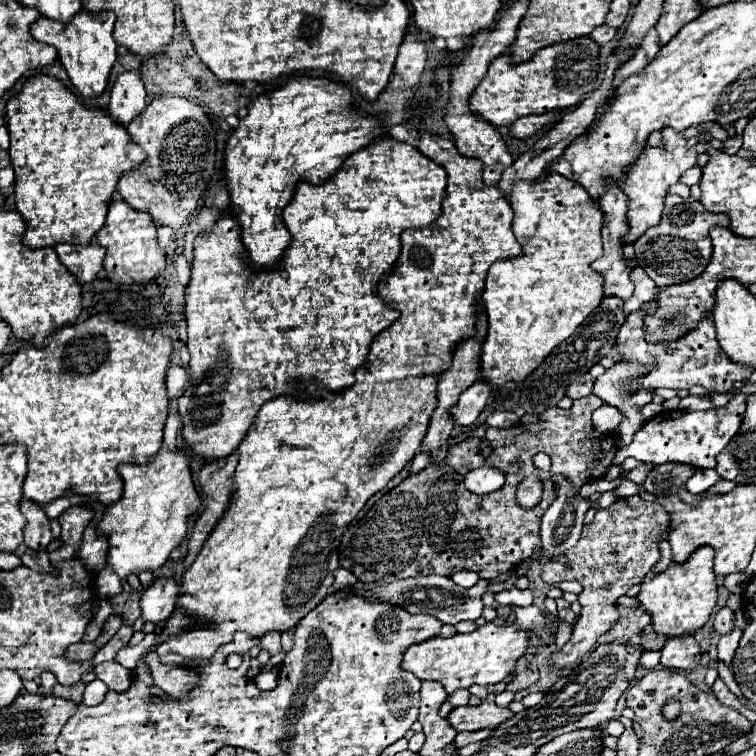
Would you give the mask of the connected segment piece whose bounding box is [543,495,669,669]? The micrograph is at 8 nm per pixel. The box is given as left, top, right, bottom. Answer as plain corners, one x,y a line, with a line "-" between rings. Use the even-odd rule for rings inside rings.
639,495
623,497
607,509
599,509
593,521
583,527
579,543
545,565
545,583
579,581
583,585
583,591
579,595
583,611
579,621
573,625
571,639
551,655
555,669
577,665
583,659
583,655
587,655
595,647
595,641
615,625
619,617
615,609
617,597
625,595
631,585
639,585
643,577
659,561
659,543
667,525
667,511
657,501
649,503

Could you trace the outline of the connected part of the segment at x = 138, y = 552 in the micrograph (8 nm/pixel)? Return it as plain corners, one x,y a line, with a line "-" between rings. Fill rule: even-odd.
167,445
159,449
149,465
119,465
119,475
123,477
123,495
121,499
105,511
105,517
97,525
97,533
103,533
109,541
107,565
125,581
131,573
139,575
141,571
157,571
169,559
171,551
181,545
187,533
187,517
197,511
201,505
195,485
191,481
189,461
181,451
169,451

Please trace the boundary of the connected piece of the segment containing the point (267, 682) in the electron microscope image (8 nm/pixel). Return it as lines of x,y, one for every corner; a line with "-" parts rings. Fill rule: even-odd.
259,673
255,679
255,685
259,687
259,689
263,689
263,691
269,691
269,689
275,689
275,685
277,685
277,675
275,673

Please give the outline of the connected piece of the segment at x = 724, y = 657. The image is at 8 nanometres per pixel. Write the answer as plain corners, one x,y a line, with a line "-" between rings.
733,627
727,635
721,635
719,637
719,643
717,643
717,655
721,661
725,661
727,665
731,665
731,659
733,659
733,653
737,649
737,643
741,639
741,629
739,627

